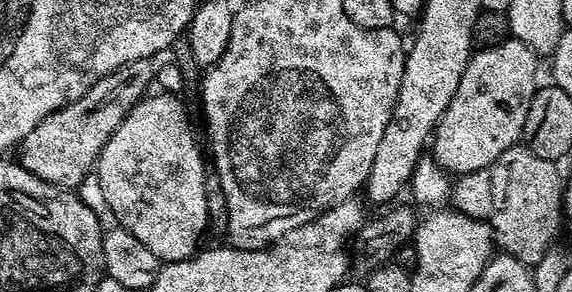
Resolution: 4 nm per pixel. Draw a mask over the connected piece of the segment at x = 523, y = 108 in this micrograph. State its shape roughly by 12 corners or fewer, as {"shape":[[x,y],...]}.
{"shape":[[472,52],[429,141],[451,175],[520,144],[535,52]]}

